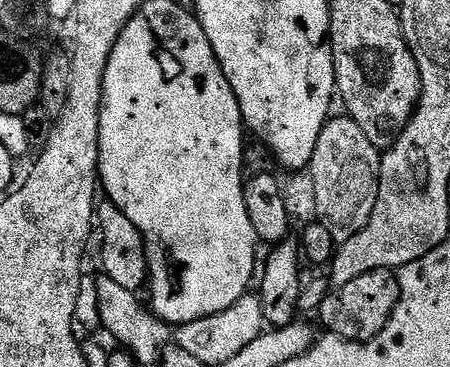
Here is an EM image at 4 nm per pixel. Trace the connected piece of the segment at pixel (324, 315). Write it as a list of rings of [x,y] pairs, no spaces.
[[[389,268],[368,270],[368,274],[360,274],[360,278],[352,278],[348,286],[330,290],[324,302],[318,308],[317,319],[322,319],[325,331],[342,340],[374,340],[388,326],[398,301],[402,299],[398,277]]]

